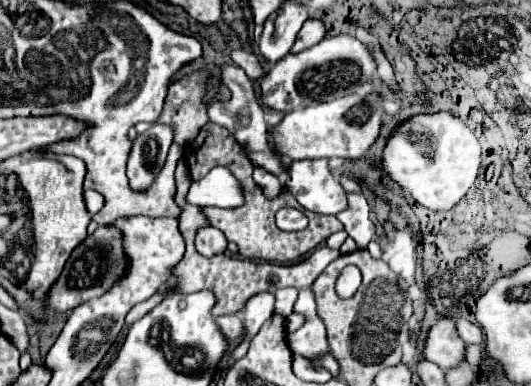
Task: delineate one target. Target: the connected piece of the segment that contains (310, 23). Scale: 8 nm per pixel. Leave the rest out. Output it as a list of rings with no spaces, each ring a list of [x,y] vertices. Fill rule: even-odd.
[[[307,18],[303,28],[297,34],[297,40],[295,40],[295,46],[291,48],[291,52],[301,52],[301,50],[315,46],[317,42],[321,42],[325,38],[325,34],[327,34],[327,28],[325,28],[323,20]]]

